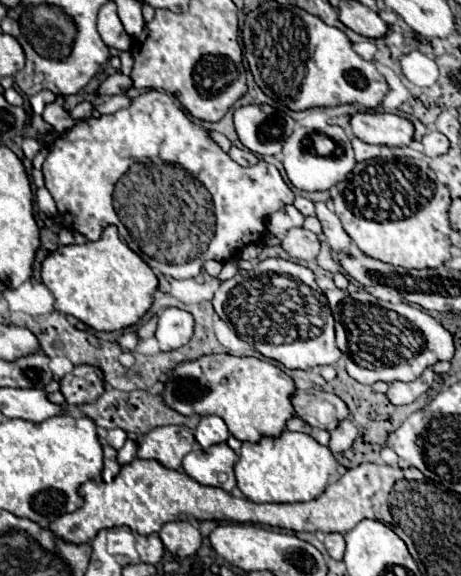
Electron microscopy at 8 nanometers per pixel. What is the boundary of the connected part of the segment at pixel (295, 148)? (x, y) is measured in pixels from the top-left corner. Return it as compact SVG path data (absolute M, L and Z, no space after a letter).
M328 126L328 130L324 132L326 136L330 136L334 142L338 142L338 150L336 150L336 156L330 156L330 158L324 158L324 156L318 156L318 154L310 154L304 146L302 146L302 138L304 138L304 128L296 128L294 134L286 140L284 144L284 150L282 150L282 164L284 164L284 170L290 178L290 182L298 188L298 190L306 190L306 192L316 192L316 190L328 190L332 188L334 184L338 184L340 180L344 180L356 160L354 160L354 150L352 150L352 144L350 144L350 138L346 136L344 128L340 126Z

